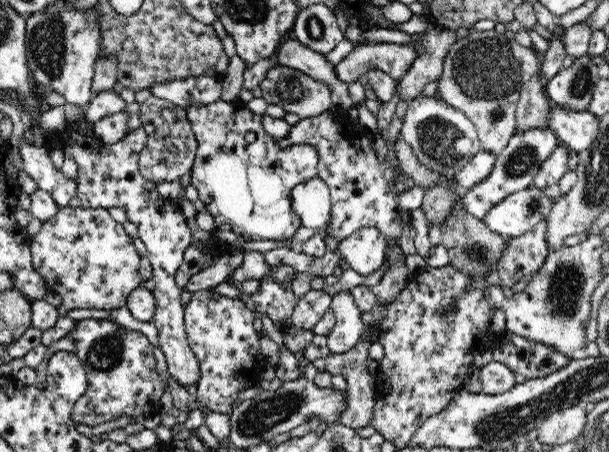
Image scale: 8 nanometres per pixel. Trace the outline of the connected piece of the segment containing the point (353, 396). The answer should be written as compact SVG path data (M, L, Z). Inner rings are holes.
M374 339L367 342L358 342L350 351L341 354L331 354L324 358L314 359L313 365L318 371L328 371L332 375L343 375L347 380L346 409L338 416L337 423L351 427L358 431L372 423L374 406L377 400L377 384L375 376L371 375L365 368L368 357L368 348Z

